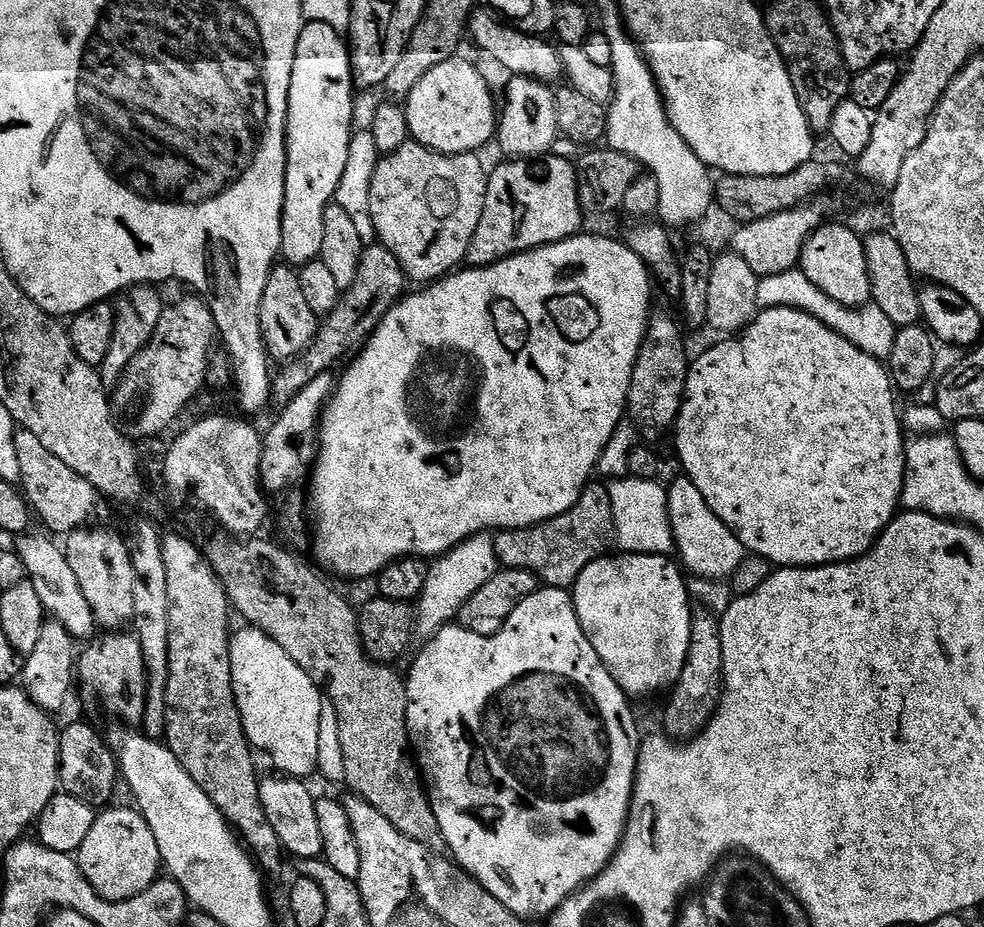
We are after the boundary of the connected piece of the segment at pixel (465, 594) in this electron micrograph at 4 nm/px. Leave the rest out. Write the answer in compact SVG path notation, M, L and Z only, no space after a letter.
M491 535L471 536L466 542L462 542L457 548L445 552L429 567L426 578L426 590L420 595L418 601L418 615L416 617L416 631L424 638L431 638L447 628L459 617L462 606L490 578L498 571L496 563L496 551L494 539Z

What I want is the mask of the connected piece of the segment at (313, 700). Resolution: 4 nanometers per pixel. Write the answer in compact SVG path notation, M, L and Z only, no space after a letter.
M244 626L237 636L235 633L231 637L231 642L232 689L249 744L257 753L265 752L272 759L277 773L289 778L308 778L318 767L328 781L341 785L345 778L345 762L342 746L336 741L336 711L332 703L326 702L318 685L306 675L302 666L298 666L298 662L294 662L294 658L261 628Z

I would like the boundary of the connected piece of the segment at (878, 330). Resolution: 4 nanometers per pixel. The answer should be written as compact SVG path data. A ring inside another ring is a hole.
M798 268L778 275L761 277L758 288L758 306L761 309L800 309L822 322L827 328L834 329L836 333L858 346L864 353L879 360L888 358L890 351L893 350L894 338L898 331L896 325L890 322L890 318L886 317L886 314L882 313L877 306L867 304L859 309L845 309L840 303L834 302L832 298L818 290Z

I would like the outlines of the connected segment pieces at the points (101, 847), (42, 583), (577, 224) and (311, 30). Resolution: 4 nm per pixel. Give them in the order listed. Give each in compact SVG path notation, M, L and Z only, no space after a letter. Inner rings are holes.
M109 807L97 815L94 826L90 826L90 834L86 834L86 842L82 842L80 851L75 853L86 882L90 882L96 893L110 902L122 902L142 894L151 884L156 883L162 872L158 842L154 842L154 830L150 830L146 818L135 807L116 807Z
M21 535L17 539L20 541L14 544L14 551L20 555L22 562L26 562L27 580L32 583L34 591L38 593L45 613L62 626L66 626L73 640L91 641L98 632L94 610L90 610L90 602L86 602L86 597L82 594L82 586L78 586L78 578L75 577L74 570L70 570L70 562L66 562L63 547L59 543L56 545L54 541L47 540L47 538L52 539L47 535L44 535L45 537L32 535Z
M549 154L535 160L505 159L496 169L491 169L486 190L486 206L482 222L470 238L466 260L471 267L485 268L502 262L520 252L544 248L581 235L586 221L578 198L578 178L575 163Z
M307 21L298 38L288 95L288 157L282 206L280 256L283 263L289 266L303 266L320 259L326 206L335 201L338 182L342 182L342 173L346 171L346 154L350 154L350 142L354 135L352 107L355 101L352 55L348 52L345 37L336 32L334 26L326 26L324 22Z

